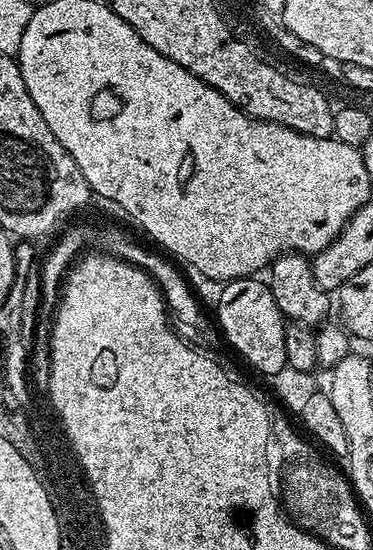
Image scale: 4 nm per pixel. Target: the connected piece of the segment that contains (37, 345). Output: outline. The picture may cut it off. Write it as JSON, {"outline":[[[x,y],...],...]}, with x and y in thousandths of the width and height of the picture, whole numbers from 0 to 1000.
{"outline":[[[214,405],[206,413],[180,413],[174,411],[158,422],[158,427],[164,425],[161,436],[131,453],[121,471],[115,465],[102,485],[107,560],[97,565],[97,596],[88,602],[83,596],[80,602],[80,696],[88,705],[113,704],[118,709],[129,709],[118,696],[131,702],[139,684],[139,582],[166,535],[166,516],[204,473],[217,469],[239,453],[255,453],[260,458],[308,471],[324,471],[389,493],[413,509],[418,520],[429,524],[429,533],[440,538],[440,556],[453,575],[475,589],[483,585],[488,593],[507,595],[520,607],[539,609],[547,616],[582,615],[582,596],[571,593],[563,580],[563,589],[558,589],[558,580],[547,575],[550,560],[542,556],[517,516],[507,509],[504,515],[493,509],[491,496],[480,493],[485,487],[458,469],[442,467],[426,455],[410,453],[405,447],[397,447],[399,451],[383,449],[338,415],[319,413],[311,405]]]}

